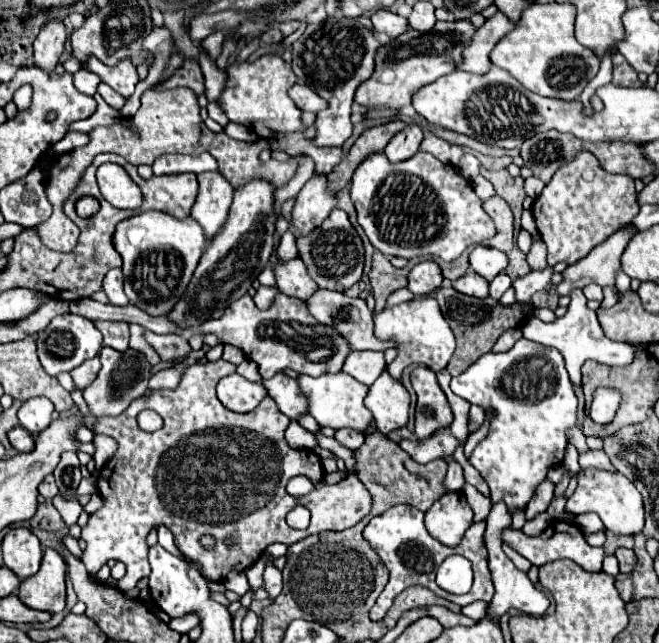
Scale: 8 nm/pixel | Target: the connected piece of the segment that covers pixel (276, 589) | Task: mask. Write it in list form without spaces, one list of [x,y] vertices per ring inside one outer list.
[[[269,563],[263,577],[265,577],[265,589],[267,589],[267,593],[271,595],[271,599],[275,599],[283,588],[282,572],[273,563]]]

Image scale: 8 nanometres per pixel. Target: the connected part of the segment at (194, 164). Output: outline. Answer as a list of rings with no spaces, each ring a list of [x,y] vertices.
[[[209,153],[201,155],[163,155],[153,163],[155,175],[173,175],[173,173],[201,173],[217,171],[217,161]]]

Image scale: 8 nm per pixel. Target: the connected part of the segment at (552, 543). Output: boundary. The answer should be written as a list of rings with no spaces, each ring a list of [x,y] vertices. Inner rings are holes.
[[[551,523],[539,537],[527,537],[527,535],[523,535],[523,531],[505,529],[503,531],[503,541],[507,541],[513,549],[517,549],[535,567],[547,565],[549,561],[571,559],[573,563],[577,563],[579,567],[583,567],[587,571],[601,571],[601,563],[603,563],[603,557],[605,557],[603,549],[595,549],[595,547],[587,545],[587,541],[583,539],[583,533],[577,525],[565,525],[565,523]]]

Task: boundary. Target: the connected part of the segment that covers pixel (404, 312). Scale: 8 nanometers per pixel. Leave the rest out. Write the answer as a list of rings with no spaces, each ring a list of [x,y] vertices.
[[[433,297],[413,299],[395,307],[385,307],[381,313],[375,315],[375,337],[397,343],[399,355],[391,365],[387,365],[387,373],[395,379],[401,379],[401,371],[411,363],[427,365],[437,373],[447,367],[455,351],[455,337],[451,333],[451,327],[443,319],[441,309]]]

